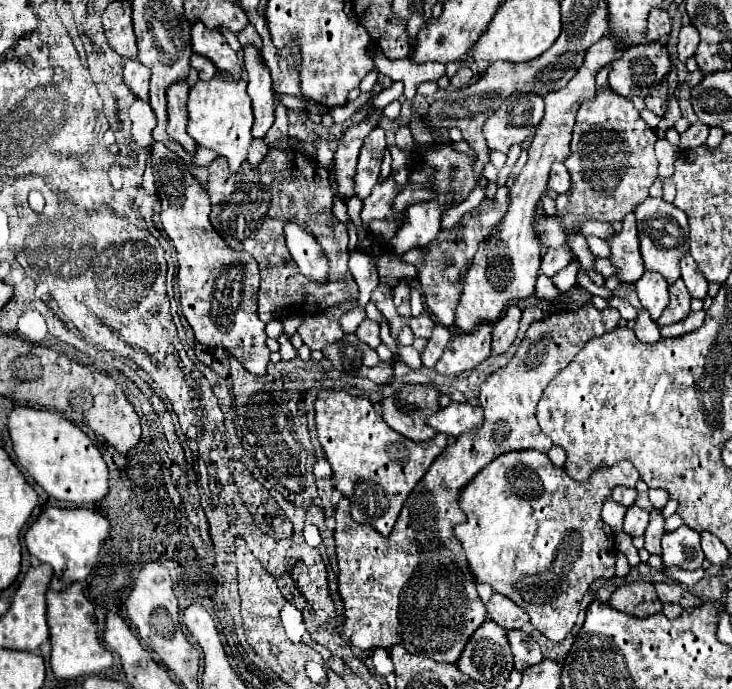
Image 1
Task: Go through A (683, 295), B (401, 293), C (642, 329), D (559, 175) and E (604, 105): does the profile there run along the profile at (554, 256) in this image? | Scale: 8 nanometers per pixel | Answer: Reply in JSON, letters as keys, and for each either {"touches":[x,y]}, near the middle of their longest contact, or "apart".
{"A":"apart","B":"apart","C":"apart","D":"apart","E":{"touches":[556,247]}}

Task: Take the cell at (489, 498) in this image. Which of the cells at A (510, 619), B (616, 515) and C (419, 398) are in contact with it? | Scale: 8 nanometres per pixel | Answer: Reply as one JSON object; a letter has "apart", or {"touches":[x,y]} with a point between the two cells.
{"A":{"touches":[514,602]},"B":{"touches":[602,517]},"C":"apart"}

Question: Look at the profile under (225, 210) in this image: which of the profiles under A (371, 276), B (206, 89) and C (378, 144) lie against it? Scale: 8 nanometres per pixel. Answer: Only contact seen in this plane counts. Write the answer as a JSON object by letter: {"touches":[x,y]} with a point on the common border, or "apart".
{"A":{"touches":[348,265]},"B":{"touches":[228,165]},"C":"apart"}

